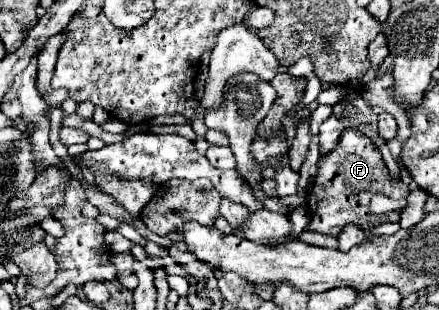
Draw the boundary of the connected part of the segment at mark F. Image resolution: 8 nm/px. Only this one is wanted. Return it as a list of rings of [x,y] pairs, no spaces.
[[[349,127],[343,131],[337,147],[331,153],[319,157],[315,185],[309,201],[311,223],[307,225],[307,229],[337,237],[341,229],[349,223],[359,225],[363,231],[371,231],[381,223],[399,221],[399,217],[369,217],[369,197],[373,193],[383,193],[391,199],[401,199],[407,197],[409,189],[401,181],[399,185],[393,183],[379,149],[361,131]]]

